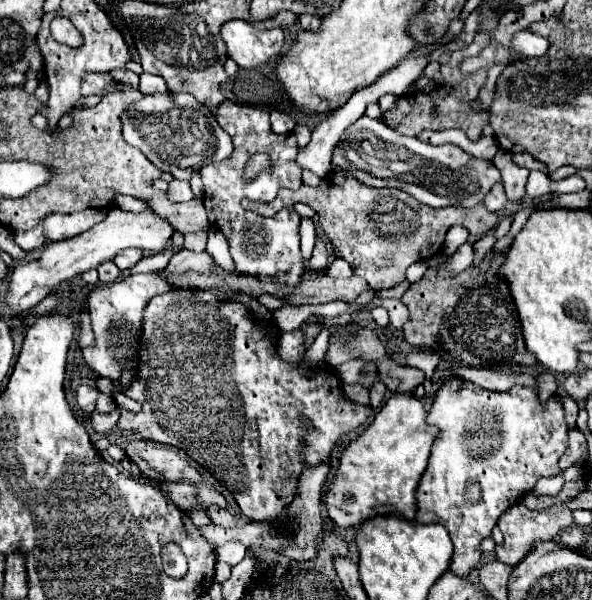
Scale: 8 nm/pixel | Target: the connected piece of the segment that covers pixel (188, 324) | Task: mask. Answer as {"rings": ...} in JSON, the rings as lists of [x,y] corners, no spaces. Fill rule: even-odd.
{"rings":[[[173,288],[155,296],[147,304],[143,320],[139,380],[125,392],[129,398],[141,402],[143,410],[139,414],[121,410],[117,422],[119,428],[139,432],[145,440],[181,448],[213,476],[215,470],[225,472],[226,487],[233,492],[243,514],[255,522],[273,522],[281,516],[297,494],[303,464],[313,466],[327,460],[337,438],[365,424],[371,414],[371,406],[353,404],[341,394],[341,382],[329,366],[305,368],[303,364],[289,366],[281,362],[273,342],[265,338],[265,330],[267,324],[255,320],[245,306],[221,302],[209,292]],[[301,416],[311,420],[311,430],[301,428]],[[235,480],[241,482],[232,486]]]}

